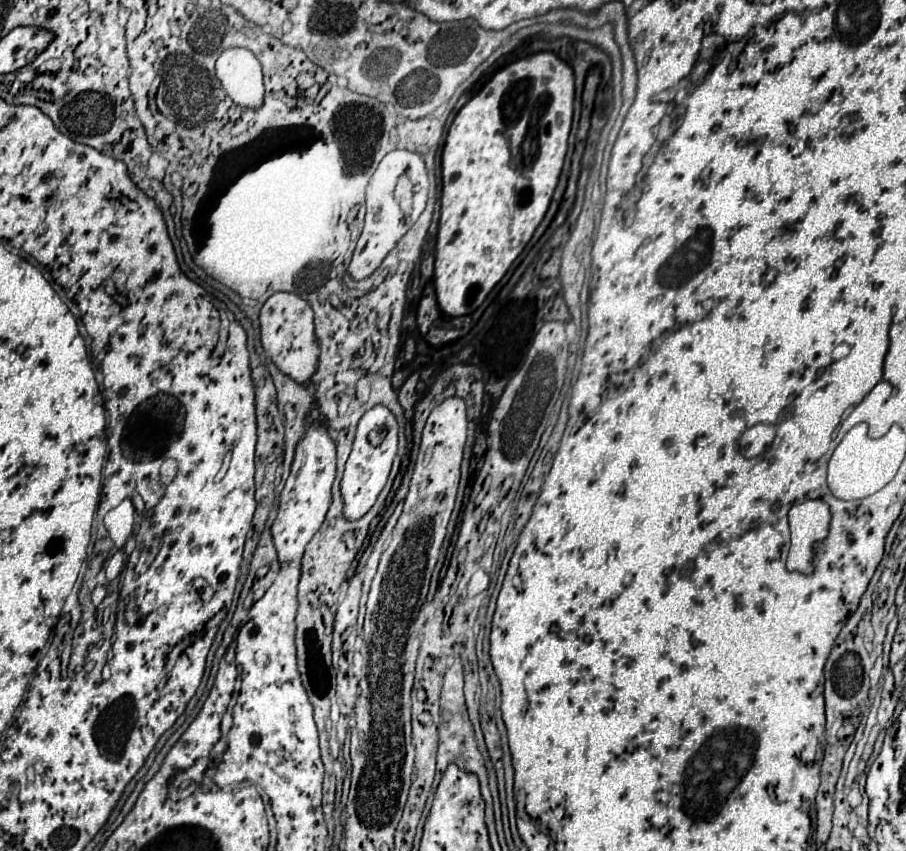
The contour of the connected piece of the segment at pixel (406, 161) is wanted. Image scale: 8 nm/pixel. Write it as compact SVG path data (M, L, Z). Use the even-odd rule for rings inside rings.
M392 150L388 152L380 166L376 168L374 176L370 178L368 190L366 190L366 206L368 206L368 214L366 214L366 224L362 230L362 236L358 240L356 252L352 256L352 262L348 266L350 274L360 280L370 276L386 258L386 254L396 246L396 242L410 230L410 226L418 220L418 216L422 214L424 206L426 206L426 198L428 198L428 174L426 174L426 166L420 154L410 152L410 150ZM412 186L408 198L404 198L404 190Z

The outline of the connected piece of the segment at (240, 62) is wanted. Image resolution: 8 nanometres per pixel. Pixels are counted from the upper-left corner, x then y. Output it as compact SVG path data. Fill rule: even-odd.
M230 48L222 52L216 60L216 76L236 104L244 108L262 106L262 70L258 58L250 50Z

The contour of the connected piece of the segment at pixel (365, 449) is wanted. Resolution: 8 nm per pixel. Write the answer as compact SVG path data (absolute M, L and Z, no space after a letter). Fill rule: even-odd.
M386 406L370 408L358 422L354 446L346 462L346 470L340 484L342 502L344 502L344 518L360 520L374 506L378 494L382 492L388 480L392 460L396 456L396 446L398 446L398 424L396 424L394 414Z

